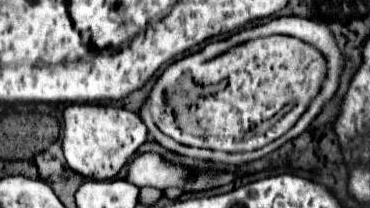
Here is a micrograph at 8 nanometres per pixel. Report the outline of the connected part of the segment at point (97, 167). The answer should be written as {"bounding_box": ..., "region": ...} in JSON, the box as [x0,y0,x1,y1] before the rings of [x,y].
{"bounding_box":[62,104,147,180],"region":[[[69,104],[63,112],[65,136],[62,139],[62,150],[67,164],[81,176],[91,180],[111,180],[137,148],[147,140],[147,128],[141,120],[147,120],[141,112],[129,112],[119,106],[105,104]]]}

